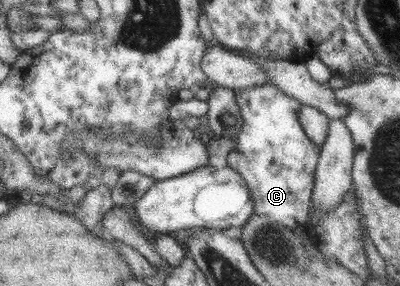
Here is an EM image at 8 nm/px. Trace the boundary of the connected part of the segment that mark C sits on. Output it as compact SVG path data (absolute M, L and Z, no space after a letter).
M273 84L252 85L233 90L238 105L242 126L232 137L235 146L229 151L225 163L234 169L245 182L253 202L253 214L268 217L277 224L292 230L304 230L308 221L311 190L314 180L314 169L318 162L320 146L309 141L301 124L298 122L297 110L299 101L285 95Z

